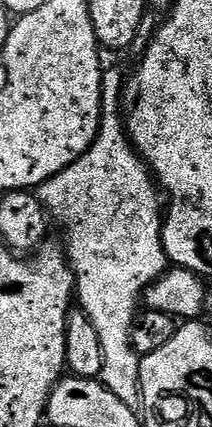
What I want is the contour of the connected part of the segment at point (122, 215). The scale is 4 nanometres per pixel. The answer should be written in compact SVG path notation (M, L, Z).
M113 66L102 73L101 79L101 127L95 144L91 144L89 151L75 160L75 164L36 187L35 193L56 221L58 218L65 222L65 230L69 233L67 257L73 273L77 275L75 298L79 309L89 317L91 324L95 324L95 332L99 332L99 344L103 344L103 372L99 381L111 392L115 392L123 404L137 408L142 405L139 380L142 355L137 354L131 344L131 332L133 322L142 309L145 290L167 270L165 245L161 235L163 198L154 175L129 141L123 117L123 87L127 74Z

